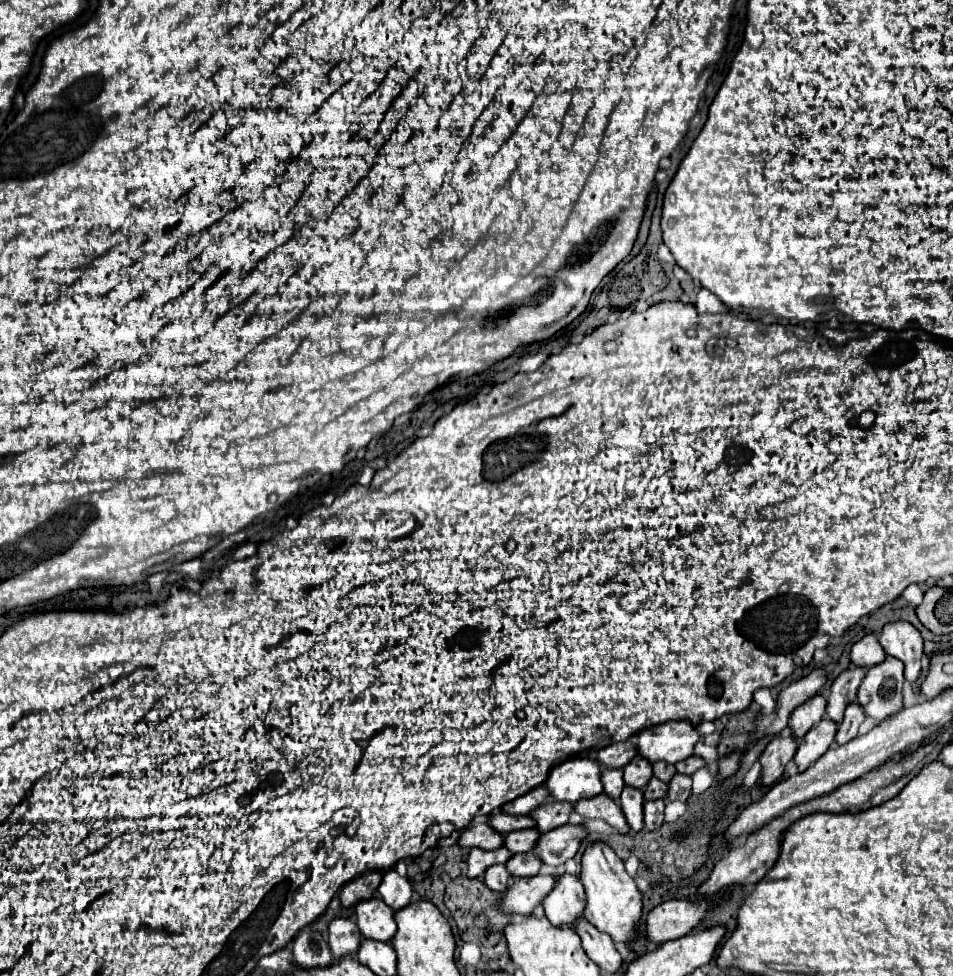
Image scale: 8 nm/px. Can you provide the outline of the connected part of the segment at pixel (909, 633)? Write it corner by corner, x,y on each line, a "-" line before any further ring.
893,621
883,627
879,643
887,655
897,657
905,663
905,679
917,681
923,659
921,633
909,621

